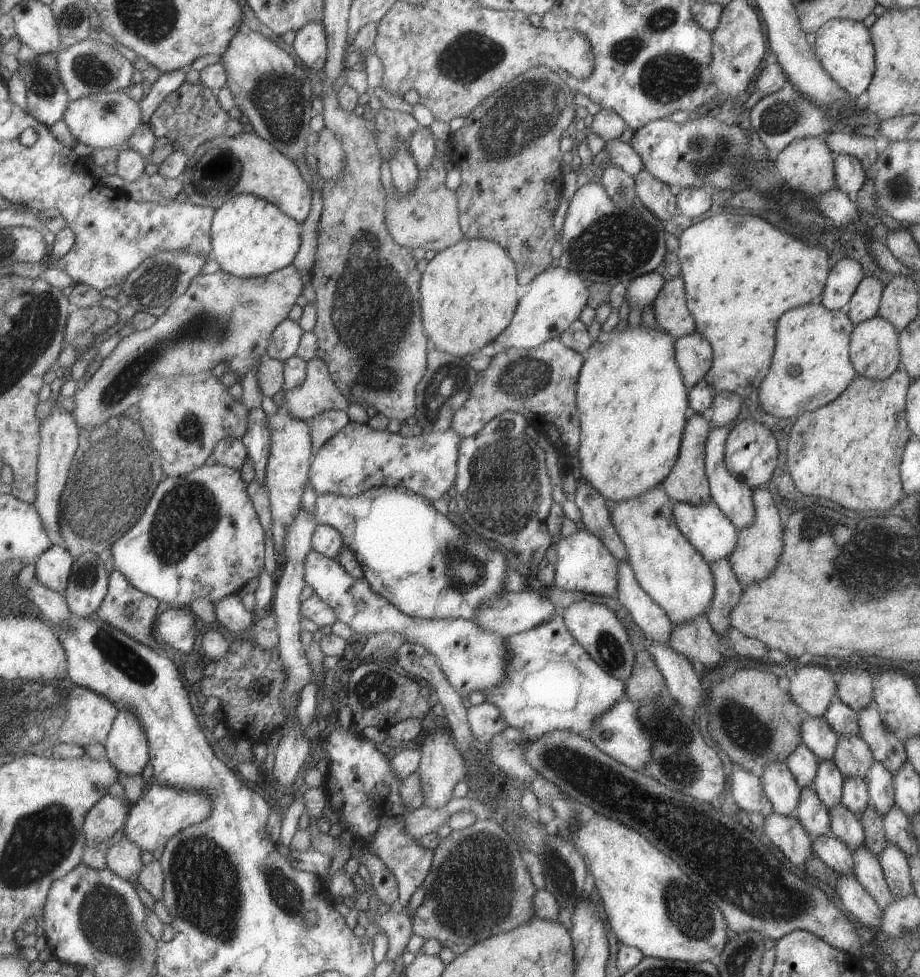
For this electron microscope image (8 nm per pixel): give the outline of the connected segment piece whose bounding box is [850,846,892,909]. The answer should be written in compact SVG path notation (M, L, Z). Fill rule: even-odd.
M865 846L850 851L855 879L869 892L879 909L885 908L891 902L892 895L887 888L878 857L871 854Z

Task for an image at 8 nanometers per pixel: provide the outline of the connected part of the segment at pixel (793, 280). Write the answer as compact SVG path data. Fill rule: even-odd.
M725 210L725 214L715 214L695 224L689 226L683 225L683 228L679 231L679 235L677 235L677 237L678 247L676 255L678 258L678 265L680 266L679 277L684 283L687 310L689 310L689 314L691 314L691 317L693 318L695 331L699 332L699 334L701 334L712 347L711 367L705 374L704 380L713 392L728 391L737 394L740 398L744 396L747 397L751 394L751 392L758 391L760 383L769 371L774 352L776 325L779 316L787 310L810 303L814 297L822 294L829 274L829 272L827 272L827 268L829 268L829 266L827 266L827 257L829 254L827 254L827 251L823 248L807 246L805 242L795 240L792 236L779 232L779 230L775 230L771 224L767 224L767 222L765 222L765 220L761 220L761 218L747 216L747 214L745 214L745 216L727 214L727 210Z

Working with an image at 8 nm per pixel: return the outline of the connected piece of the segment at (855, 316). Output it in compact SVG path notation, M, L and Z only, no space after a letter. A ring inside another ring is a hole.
M865 277L857 284L849 303L844 307L847 318L855 326L877 315L882 296L881 281L875 277Z

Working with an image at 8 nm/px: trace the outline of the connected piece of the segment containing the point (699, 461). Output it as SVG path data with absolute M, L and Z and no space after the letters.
M699 413L693 414L685 424L682 431L679 454L675 460L675 465L671 468L668 476L665 476L660 487L673 502L681 502L700 506L707 504L710 498L708 481L704 470L704 447L707 434L709 434L710 422L707 422Z

